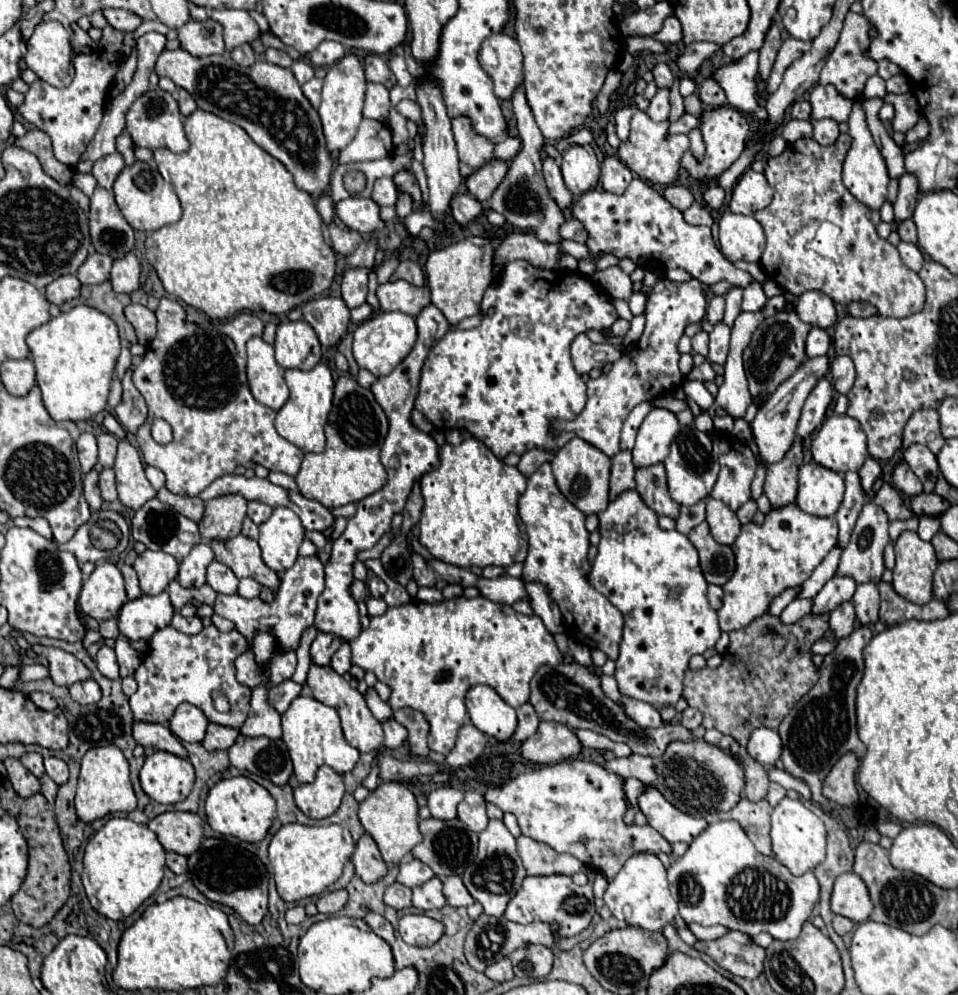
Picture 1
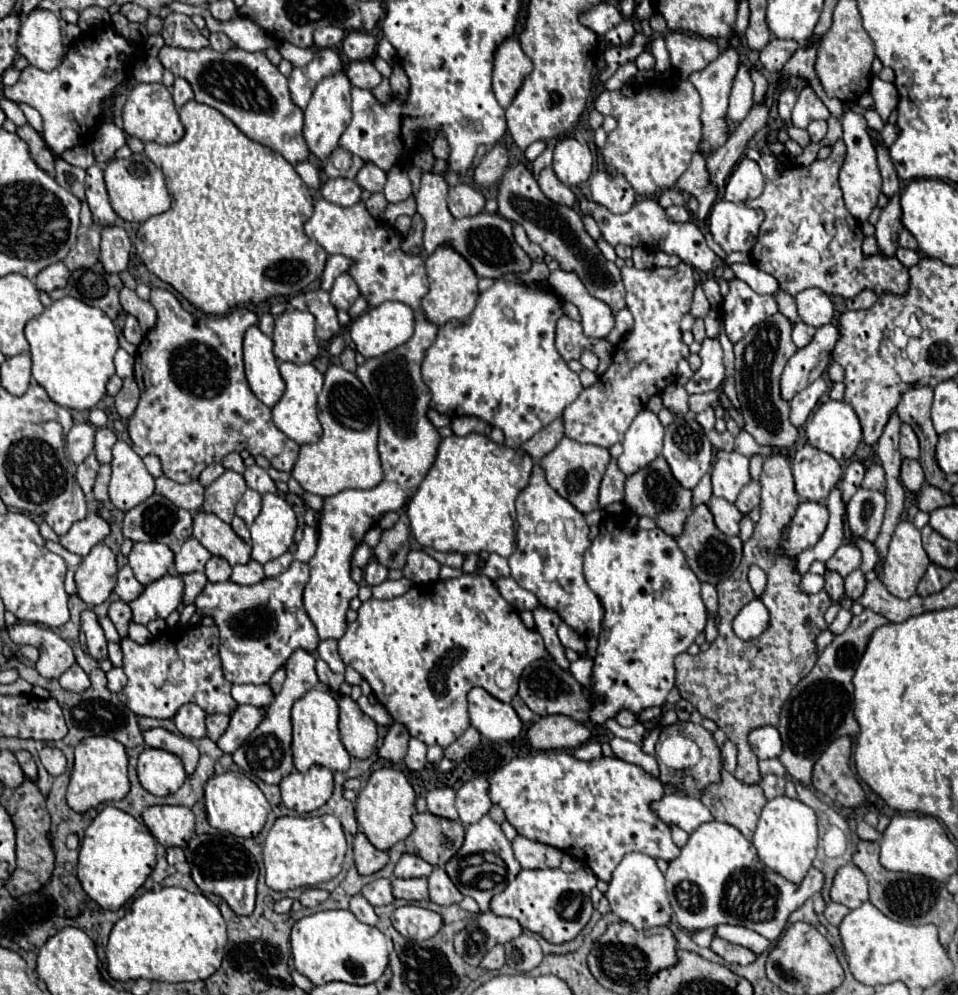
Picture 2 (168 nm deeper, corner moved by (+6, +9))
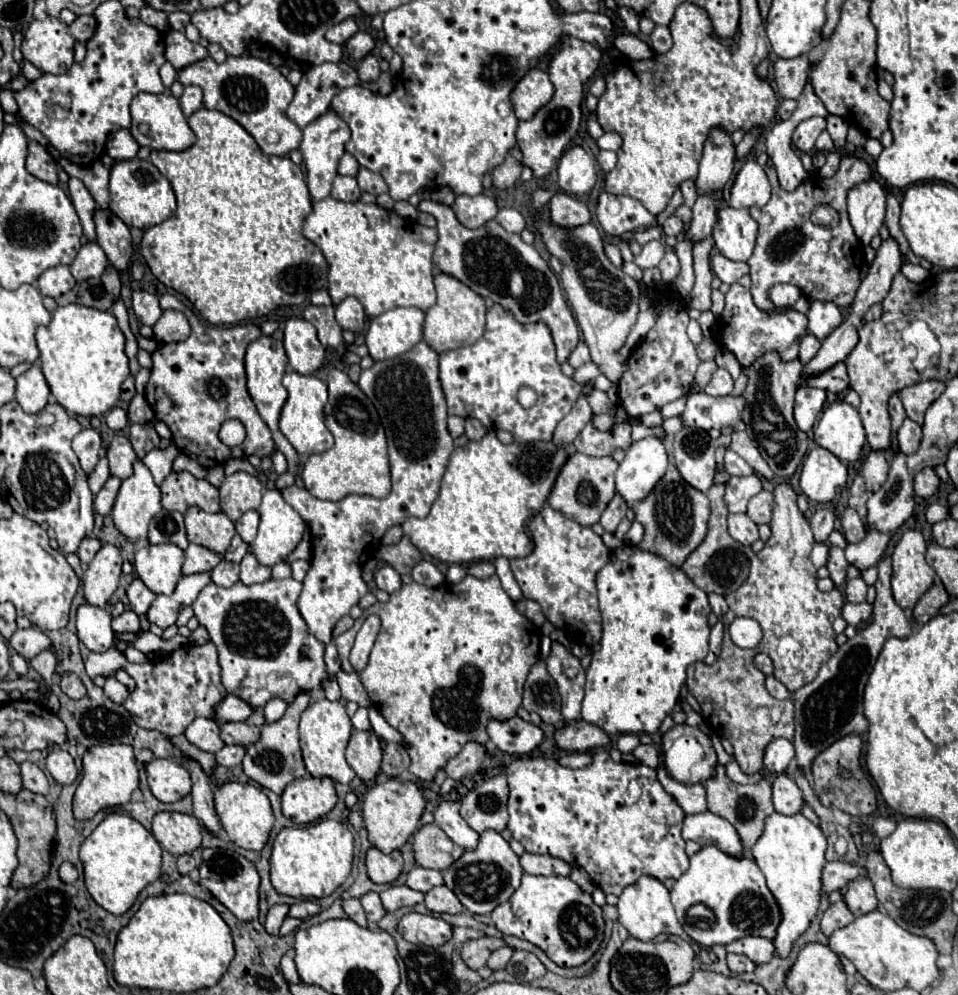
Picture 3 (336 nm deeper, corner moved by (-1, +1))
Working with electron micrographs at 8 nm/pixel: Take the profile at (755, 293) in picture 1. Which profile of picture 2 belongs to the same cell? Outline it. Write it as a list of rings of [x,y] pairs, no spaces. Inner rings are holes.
[[[741,279],[729,281],[729,295],[721,303],[721,317],[725,319],[725,331],[733,343],[773,313],[777,313],[773,295],[759,295]]]

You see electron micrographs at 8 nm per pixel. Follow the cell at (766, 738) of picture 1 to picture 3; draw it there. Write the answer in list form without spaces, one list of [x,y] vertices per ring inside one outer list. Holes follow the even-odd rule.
[[[774,739],[764,753],[764,767],[770,773],[784,773],[794,759],[794,745],[788,739]]]

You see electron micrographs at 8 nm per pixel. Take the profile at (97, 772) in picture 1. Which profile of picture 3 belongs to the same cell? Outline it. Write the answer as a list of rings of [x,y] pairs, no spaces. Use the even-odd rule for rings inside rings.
[[[102,743],[94,745],[84,753],[82,781],[74,793],[74,817],[92,819],[100,809],[120,807],[130,801],[132,791],[138,789],[138,765],[134,749],[123,743]]]

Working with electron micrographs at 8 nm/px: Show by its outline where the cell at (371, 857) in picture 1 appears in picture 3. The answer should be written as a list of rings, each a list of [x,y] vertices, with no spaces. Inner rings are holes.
[[[370,847],[366,855],[366,867],[368,877],[374,883],[392,883],[402,873],[402,855],[400,851],[392,851],[386,855],[376,847]]]

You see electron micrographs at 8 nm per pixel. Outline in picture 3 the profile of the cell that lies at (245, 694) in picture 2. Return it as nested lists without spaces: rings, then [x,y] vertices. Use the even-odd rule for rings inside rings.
[[[226,695],[220,705],[214,709],[212,721],[216,723],[228,723],[228,721],[246,721],[252,715],[252,709],[248,709],[248,705],[244,705],[244,701],[240,701],[238,697]]]

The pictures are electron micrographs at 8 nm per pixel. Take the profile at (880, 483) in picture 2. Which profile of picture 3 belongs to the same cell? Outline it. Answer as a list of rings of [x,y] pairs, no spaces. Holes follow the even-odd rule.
[[[872,451],[866,457],[866,461],[862,465],[862,475],[866,479],[868,491],[878,491],[880,489],[880,485],[888,477],[888,461],[886,461],[882,451]]]

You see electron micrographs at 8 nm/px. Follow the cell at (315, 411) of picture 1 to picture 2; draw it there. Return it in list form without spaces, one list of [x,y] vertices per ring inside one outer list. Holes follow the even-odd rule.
[[[281,363],[279,371],[285,381],[285,393],[279,399],[279,403],[271,409],[273,423],[277,425],[277,429],[281,429],[289,439],[293,439],[299,445],[315,443],[323,433],[321,423],[317,419],[317,395],[323,389],[323,375],[311,363],[305,363],[305,365]]]

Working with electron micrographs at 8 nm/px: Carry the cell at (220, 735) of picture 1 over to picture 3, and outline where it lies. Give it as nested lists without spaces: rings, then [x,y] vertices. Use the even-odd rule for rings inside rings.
[[[222,723],[220,725],[220,737],[226,745],[242,745],[250,747],[260,739],[260,727],[248,725],[248,723]]]

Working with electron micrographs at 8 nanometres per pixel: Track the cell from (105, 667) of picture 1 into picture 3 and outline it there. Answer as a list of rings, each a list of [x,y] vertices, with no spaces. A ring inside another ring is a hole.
[[[84,603],[76,609],[76,631],[78,639],[96,653],[108,651],[114,643],[114,631],[110,627],[112,615],[102,607]]]

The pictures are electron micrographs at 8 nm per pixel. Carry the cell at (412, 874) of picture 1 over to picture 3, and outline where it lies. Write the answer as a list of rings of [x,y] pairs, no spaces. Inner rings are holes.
[[[414,867],[408,877],[406,877],[406,885],[414,891],[420,891],[420,893],[426,893],[430,891],[432,887],[436,885],[442,885],[444,879],[442,879],[442,873],[436,871],[436,869],[426,869],[426,867]]]

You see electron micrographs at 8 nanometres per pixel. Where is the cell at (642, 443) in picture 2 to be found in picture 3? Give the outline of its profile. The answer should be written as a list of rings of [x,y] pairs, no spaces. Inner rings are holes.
[[[644,437],[630,445],[624,461],[620,463],[614,483],[616,493],[628,505],[628,519],[634,519],[634,505],[648,497],[656,483],[664,477],[668,467],[668,455],[660,439]]]

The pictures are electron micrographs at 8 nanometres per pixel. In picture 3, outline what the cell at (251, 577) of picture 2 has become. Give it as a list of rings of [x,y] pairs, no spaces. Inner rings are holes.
[[[246,553],[246,557],[240,561],[240,581],[252,585],[252,583],[264,583],[268,579],[270,579],[270,567],[260,565],[252,553]]]

